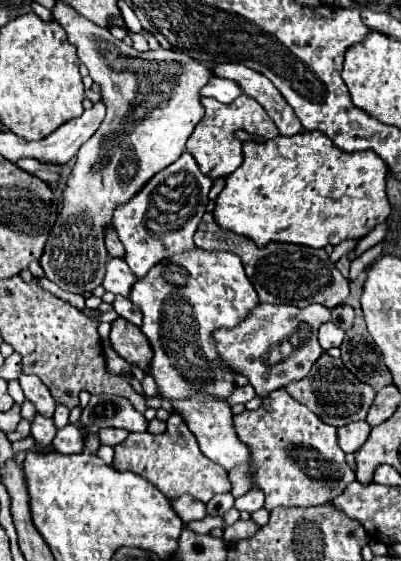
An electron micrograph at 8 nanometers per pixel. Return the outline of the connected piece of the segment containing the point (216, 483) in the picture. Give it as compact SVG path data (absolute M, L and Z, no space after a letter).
M170 415L166 421L168 429L162 435L144 433L130 433L126 441L114 447L114 463L112 467L118 471L132 471L146 481L150 481L156 489L160 489L168 499L176 499L180 495L192 495L194 499L208 503L214 495L230 491L228 473L224 467L218 467L198 451L198 443L186 423L182 423L180 415Z

